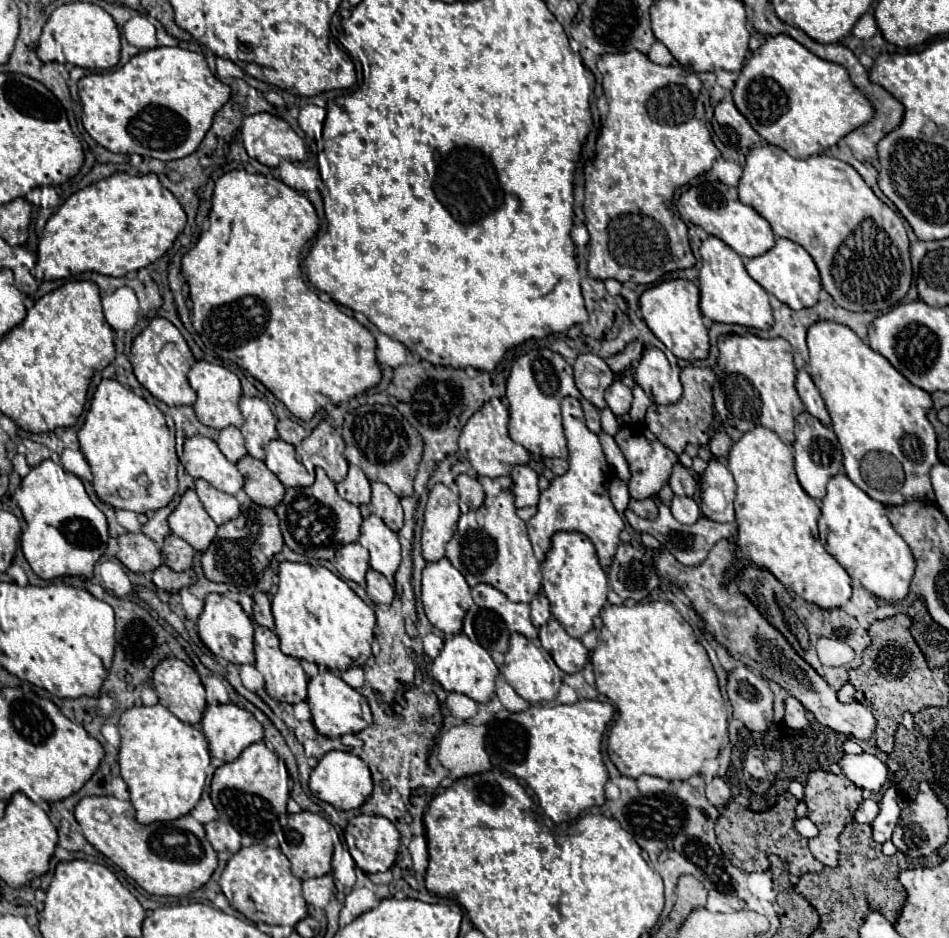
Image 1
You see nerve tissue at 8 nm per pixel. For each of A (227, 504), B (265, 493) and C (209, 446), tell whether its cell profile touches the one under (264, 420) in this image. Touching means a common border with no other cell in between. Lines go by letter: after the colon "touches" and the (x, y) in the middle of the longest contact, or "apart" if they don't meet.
A: apart
B: touches (254, 457)
C: apart

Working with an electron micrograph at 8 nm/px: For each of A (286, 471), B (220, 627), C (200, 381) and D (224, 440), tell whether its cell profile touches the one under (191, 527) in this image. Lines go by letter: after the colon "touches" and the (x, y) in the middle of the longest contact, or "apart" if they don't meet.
A: apart
B: apart
C: apart
D: apart

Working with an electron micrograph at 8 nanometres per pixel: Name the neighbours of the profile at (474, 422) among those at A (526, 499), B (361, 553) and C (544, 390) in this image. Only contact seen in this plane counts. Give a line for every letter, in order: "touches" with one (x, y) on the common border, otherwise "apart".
A: touches (517, 464)
B: apart
C: touches (511, 438)

